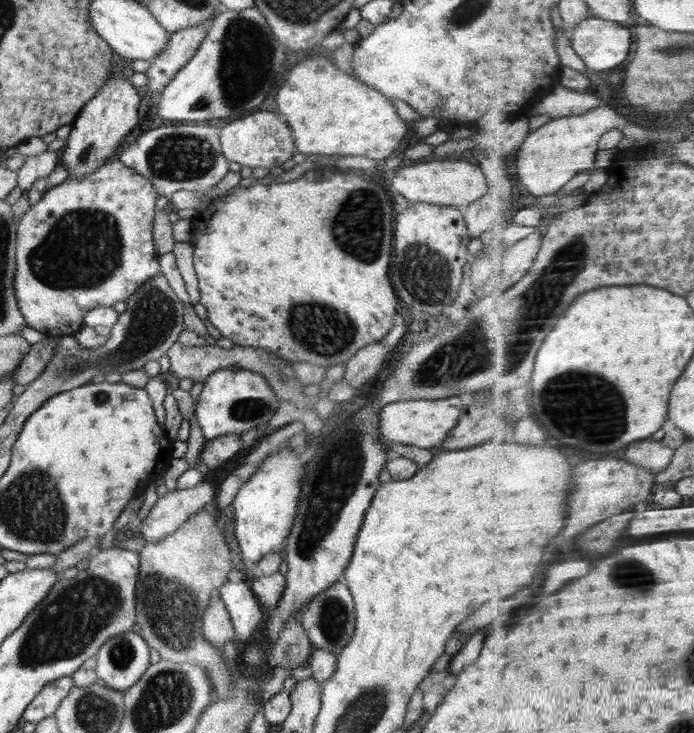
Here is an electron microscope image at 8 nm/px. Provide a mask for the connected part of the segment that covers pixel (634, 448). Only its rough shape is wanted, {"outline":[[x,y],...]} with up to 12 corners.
{"outline":[[661,441],[628,446],[625,459],[654,474],[673,464],[676,450]]}

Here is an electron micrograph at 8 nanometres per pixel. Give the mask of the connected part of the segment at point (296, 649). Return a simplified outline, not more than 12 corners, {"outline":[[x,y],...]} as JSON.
{"outline":[[295,616],[269,654],[274,666],[306,665],[313,649]]}

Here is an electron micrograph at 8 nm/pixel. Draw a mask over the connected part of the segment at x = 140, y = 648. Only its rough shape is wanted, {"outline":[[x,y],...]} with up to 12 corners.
{"outline":[[133,631],[108,639],[95,657],[97,678],[134,686],[151,665]]}

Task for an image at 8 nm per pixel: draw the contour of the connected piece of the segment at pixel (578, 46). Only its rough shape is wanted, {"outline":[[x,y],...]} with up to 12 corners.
{"outline":[[590,16],[572,27],[573,47],[594,70],[632,52],[630,28]]}

